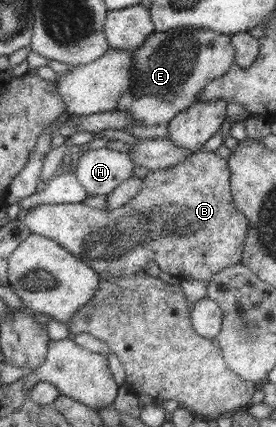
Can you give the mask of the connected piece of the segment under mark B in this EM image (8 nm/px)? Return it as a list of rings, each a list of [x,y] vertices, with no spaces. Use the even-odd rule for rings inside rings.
[[[193,152],[177,166],[149,170],[143,182],[139,194],[112,211],[92,209],[85,203],[47,203],[22,211],[20,217],[31,233],[52,238],[96,271],[113,276],[137,274],[150,262],[155,262],[171,276],[207,281],[227,267],[242,262],[250,221],[232,200],[228,160],[217,156],[216,152]]]

